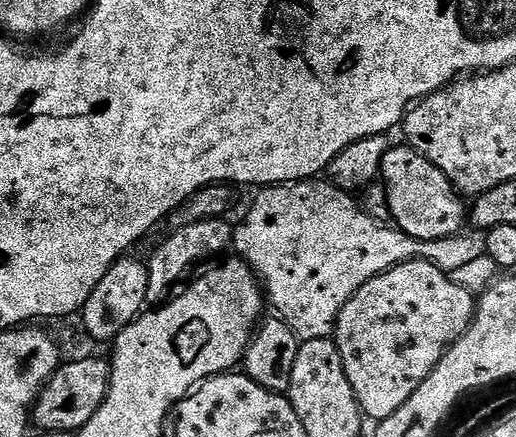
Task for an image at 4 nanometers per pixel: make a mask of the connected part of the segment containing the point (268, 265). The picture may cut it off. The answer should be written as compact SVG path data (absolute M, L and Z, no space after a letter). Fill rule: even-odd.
M308 180L305 182L288 182L278 186L269 186L258 191L259 194L251 202L251 207L247 210L247 215L243 218L240 226L236 225L233 230L233 250L242 261L246 262L247 267L255 273L259 279L264 291L266 301L269 303L276 315L283 319L285 324L289 324L289 328L293 328L293 332L299 337L300 343L309 340L317 340L318 338L331 338L335 332L335 325L339 319L339 313L345 308L345 304L349 304L349 300L361 289L365 284L369 284L369 280L373 280L379 274L384 274L387 270L391 270L395 266L400 266L403 262L421 261L433 264L437 268L441 268L446 274L451 275L457 268L462 268L465 264L470 264L473 260L484 257L487 252L487 236L483 232L460 232L442 238L441 240L417 240L413 236L406 234L404 230L396 228L391 224L379 222L373 216L366 213L362 205L358 201L355 202L350 193L346 190L339 190L338 187L331 184L327 180Z

